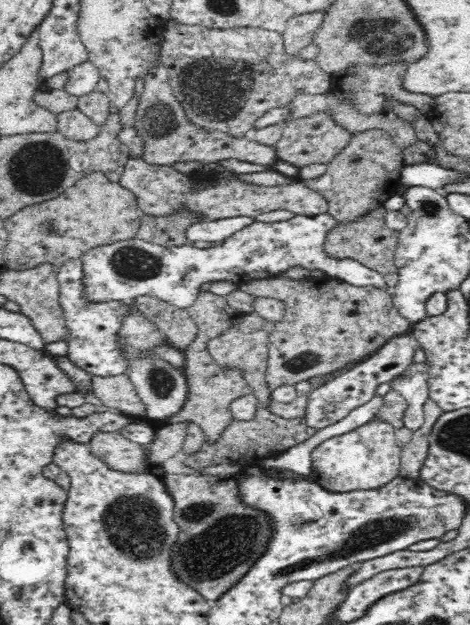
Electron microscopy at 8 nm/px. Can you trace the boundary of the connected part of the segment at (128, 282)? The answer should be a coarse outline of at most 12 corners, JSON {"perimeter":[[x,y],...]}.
{"perimeter":[[327,213],[253,222],[223,244],[137,238],[82,255],[86,299],[149,295],[186,309],[202,283],[291,267],[391,293],[325,254]]}

